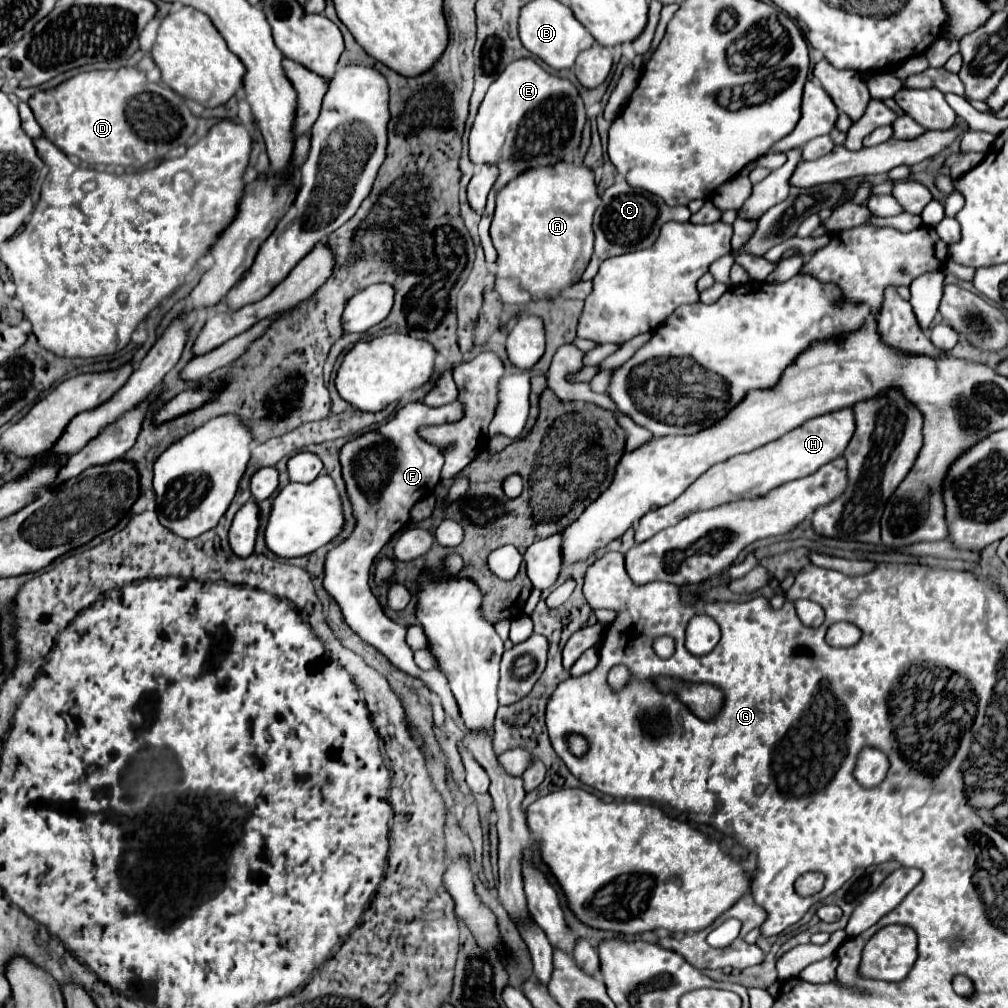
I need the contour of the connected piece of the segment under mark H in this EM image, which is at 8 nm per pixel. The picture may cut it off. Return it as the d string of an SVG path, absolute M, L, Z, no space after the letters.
M839 409L839 411L813 417L801 427L783 435L781 439L771 441L755 451L741 453L723 463L713 465L695 483L691 483L675 501L671 501L665 507L653 509L645 517L641 517L635 527L635 543L647 541L655 533L675 525L677 521L681 521L693 511L711 509L713 505L723 505L723 501L735 501L741 497L757 497L781 483L815 473L821 465L843 455L847 443L853 437L853 431L855 431L855 421L853 421L851 409Z

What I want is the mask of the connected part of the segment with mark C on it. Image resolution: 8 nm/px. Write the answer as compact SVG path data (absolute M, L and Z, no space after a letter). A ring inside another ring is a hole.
M619 179L617 183L607 187L605 193L601 195L601 205L597 207L595 221L593 221L595 251L593 251L589 267L583 273L583 279L593 279L595 273L599 271L599 265L609 257L649 249L657 241L657 235L665 223L689 221L689 217L691 217L689 207L685 205L669 207L665 201L661 201L661 197L641 189L633 189L625 179Z

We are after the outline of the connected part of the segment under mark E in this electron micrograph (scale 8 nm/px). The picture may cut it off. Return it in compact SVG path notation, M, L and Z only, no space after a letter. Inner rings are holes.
M521 59L507 65L489 87L469 133L471 163L499 167L499 177L487 197L487 207L493 207L493 197L501 187L533 165L545 167L573 159L575 147L581 145L585 123L587 113L583 101L569 81L545 73L533 59Z

